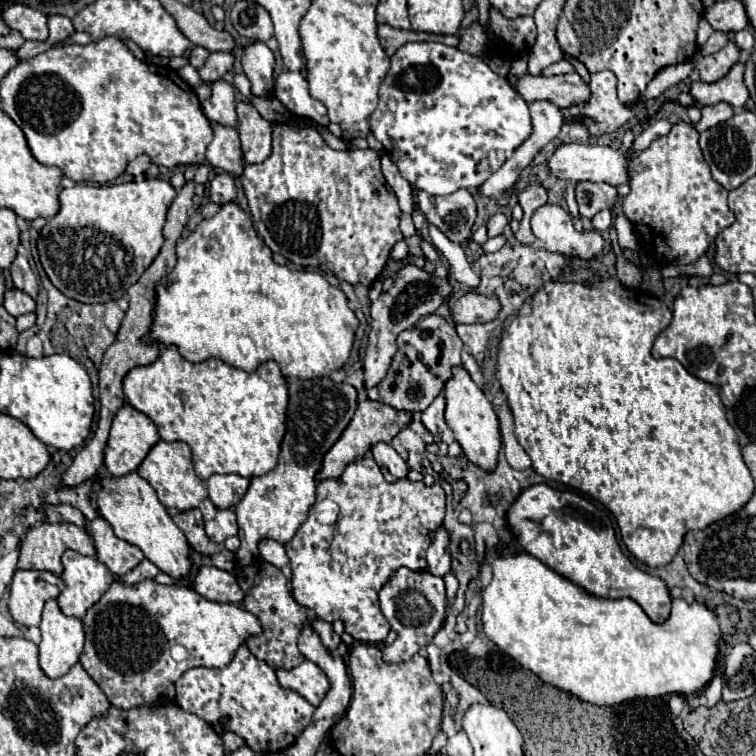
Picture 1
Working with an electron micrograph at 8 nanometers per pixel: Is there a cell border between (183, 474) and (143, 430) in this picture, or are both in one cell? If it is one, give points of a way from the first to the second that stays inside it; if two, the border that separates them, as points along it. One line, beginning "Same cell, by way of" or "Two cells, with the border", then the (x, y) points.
Two cells, with the border (137, 471), (139, 464), (143, 462), (149, 450), (160, 439)

